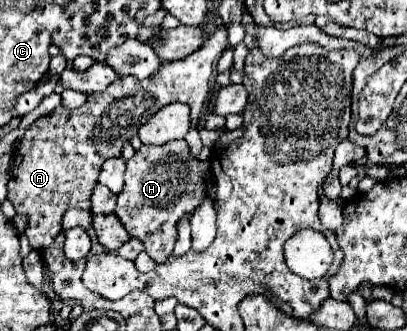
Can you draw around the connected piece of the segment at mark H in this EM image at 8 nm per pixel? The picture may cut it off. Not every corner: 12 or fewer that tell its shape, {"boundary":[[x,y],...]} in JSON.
{"boundary":[[185,140],[127,160],[115,214],[165,262],[205,198]]}

